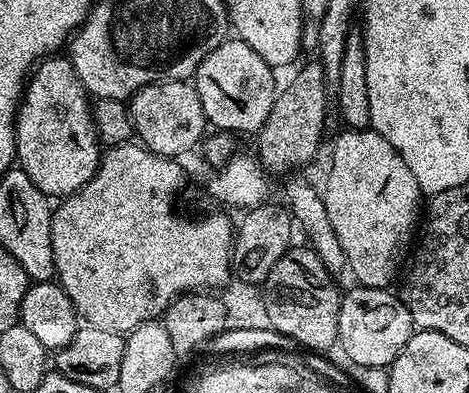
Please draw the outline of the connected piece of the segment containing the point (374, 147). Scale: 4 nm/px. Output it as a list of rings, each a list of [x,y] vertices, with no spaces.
[[[371,127],[344,131],[333,145],[325,189],[323,185],[327,215],[339,243],[343,243],[348,272],[357,276],[356,284],[366,289],[389,289],[405,257],[405,246],[414,240],[413,224],[422,216],[423,194],[411,167],[383,135]]]

